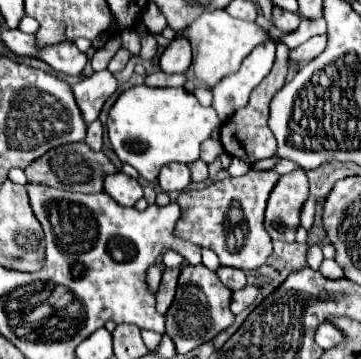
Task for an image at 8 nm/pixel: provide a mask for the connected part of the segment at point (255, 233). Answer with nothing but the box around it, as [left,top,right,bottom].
[175,170,281,270]

